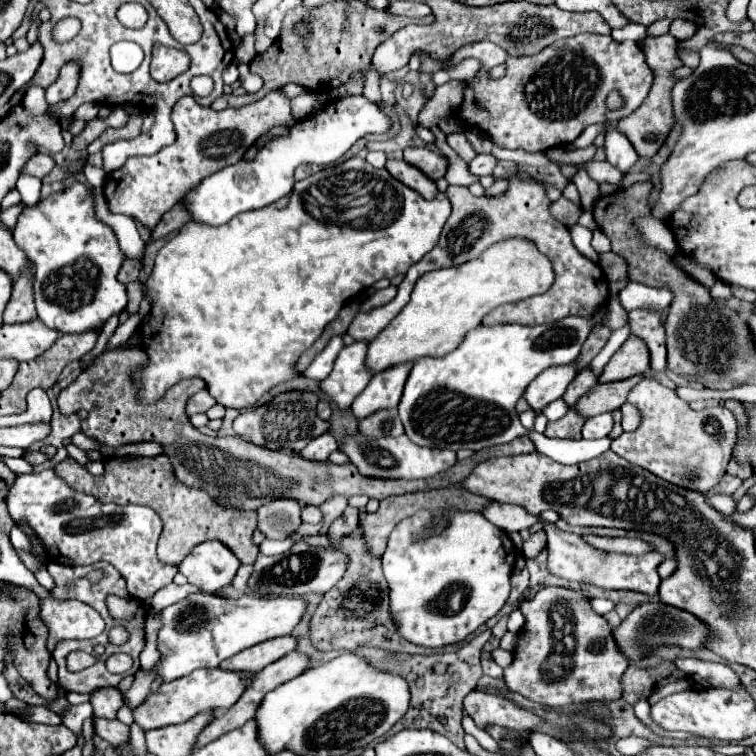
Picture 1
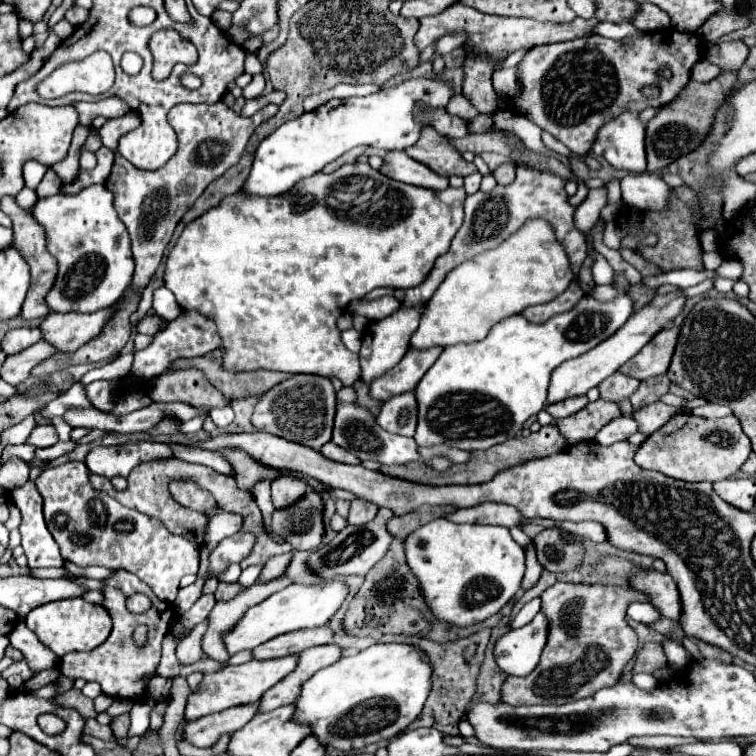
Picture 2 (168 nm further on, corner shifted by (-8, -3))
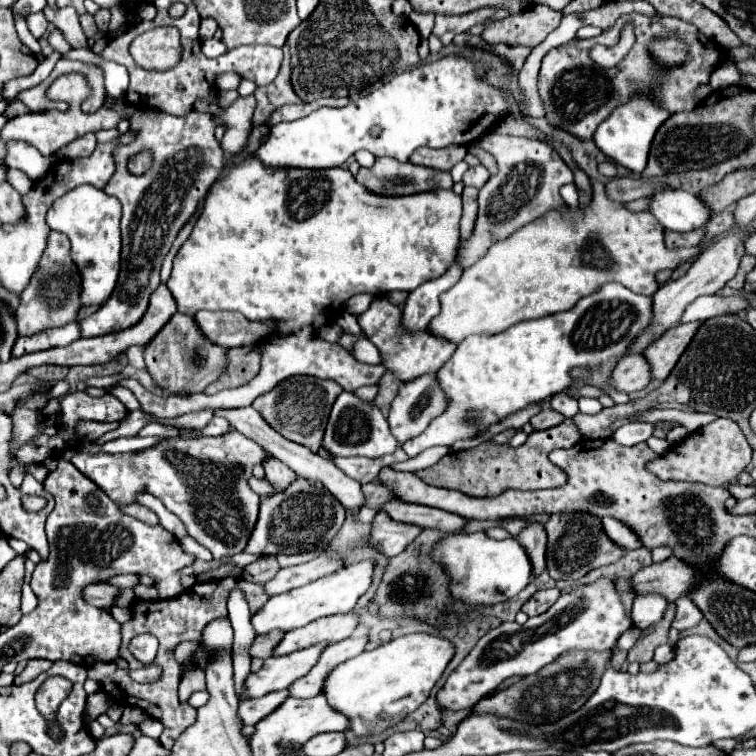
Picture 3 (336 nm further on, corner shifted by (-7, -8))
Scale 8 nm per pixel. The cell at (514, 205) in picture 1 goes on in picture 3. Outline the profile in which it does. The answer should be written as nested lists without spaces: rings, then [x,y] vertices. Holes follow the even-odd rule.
[[[486,133],[472,145],[492,153],[498,161],[498,175],[490,177],[490,181],[480,189],[478,195],[478,217],[474,229],[466,239],[462,239],[458,247],[458,263],[462,269],[468,269],[476,263],[490,245],[510,237],[516,229],[532,223],[548,211],[564,211],[566,203],[560,197],[558,189],[564,183],[574,181],[574,173],[560,159],[560,155],[542,141],[534,141],[528,137],[510,137]]]

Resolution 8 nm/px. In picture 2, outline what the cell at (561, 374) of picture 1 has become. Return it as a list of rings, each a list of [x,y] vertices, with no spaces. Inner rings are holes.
[[[671,292],[671,294],[655,294],[655,298],[651,302],[647,302],[641,310],[637,310],[623,328],[619,328],[611,338],[603,340],[599,346],[595,346],[593,350],[589,350],[587,354],[567,360],[563,362],[551,376],[551,384],[549,384],[549,396],[547,402],[555,404],[561,402],[565,398],[573,398],[573,396],[583,396],[587,394],[587,390],[599,386],[607,376],[611,376],[613,372],[617,372],[629,358],[633,358],[659,330],[667,328],[681,312],[685,306],[687,298],[681,292]]]

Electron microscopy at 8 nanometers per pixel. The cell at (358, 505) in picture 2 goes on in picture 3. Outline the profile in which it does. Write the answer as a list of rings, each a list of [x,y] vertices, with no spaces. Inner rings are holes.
[[[374,481],[362,485],[362,493],[364,493],[364,497],[366,497],[366,507],[370,507],[370,509],[374,509],[374,511],[380,511],[382,505],[384,505],[388,499],[392,499],[390,491],[386,491],[386,487],[380,487],[380,483],[374,483]]]

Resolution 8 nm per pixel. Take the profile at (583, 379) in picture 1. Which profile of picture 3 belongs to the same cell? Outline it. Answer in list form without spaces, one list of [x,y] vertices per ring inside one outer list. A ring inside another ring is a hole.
[[[542,409],[538,415],[534,415],[530,419],[530,423],[532,423],[534,429],[550,429],[550,427],[560,425],[564,419],[566,417],[562,413],[558,413],[558,411],[554,411],[554,409]]]

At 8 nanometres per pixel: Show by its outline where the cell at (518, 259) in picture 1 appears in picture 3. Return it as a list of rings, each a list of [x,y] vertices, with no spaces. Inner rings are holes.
[[[594,183],[594,195],[586,211],[568,209],[564,215],[552,211],[550,215],[544,215],[542,219],[524,225],[508,239],[494,243],[488,249],[488,253],[482,259],[478,259],[478,263],[468,267],[462,273],[460,281],[442,295],[444,307],[430,321],[426,331],[450,343],[460,343],[468,335],[496,335],[518,321],[538,319],[544,315],[568,311],[570,307],[574,307],[578,299],[590,295],[592,291],[596,291],[596,287],[600,287],[606,281],[618,281],[624,287],[632,289],[634,293],[642,293],[650,297],[658,289],[658,283],[654,279],[656,271],[676,269],[684,259],[696,253],[698,249],[676,249],[676,251],[666,249],[664,227],[650,213],[630,213],[628,209],[624,209],[622,203],[614,203],[604,195],[602,183]],[[594,245],[598,245],[606,253],[606,261],[608,261],[606,267],[600,267],[584,259],[584,255],[588,255],[588,251],[592,251]]]

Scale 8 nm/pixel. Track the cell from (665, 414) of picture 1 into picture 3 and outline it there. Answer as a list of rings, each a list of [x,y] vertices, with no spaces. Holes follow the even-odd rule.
[[[720,417],[714,423],[704,425],[698,431],[690,433],[680,443],[672,445],[664,455],[648,461],[646,469],[664,481],[668,479],[698,481],[714,487],[726,487],[748,467],[750,459],[752,459],[752,447],[748,445],[740,427],[732,419]]]

